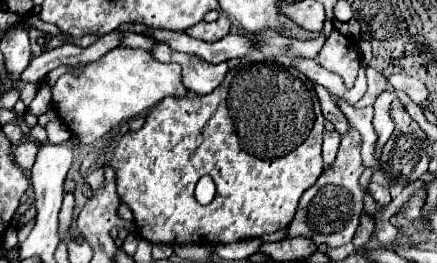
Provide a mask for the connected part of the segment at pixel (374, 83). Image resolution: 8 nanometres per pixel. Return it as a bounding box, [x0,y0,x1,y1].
[355,67,387,107]

